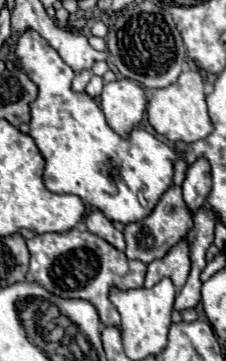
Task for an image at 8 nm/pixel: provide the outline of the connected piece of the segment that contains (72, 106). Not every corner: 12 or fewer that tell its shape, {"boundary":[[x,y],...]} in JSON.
{"boundary":[[38,32],[16,58],[38,86],[30,136],[56,128],[46,188],[112,222],[144,220],[176,152],[122,140]]}

